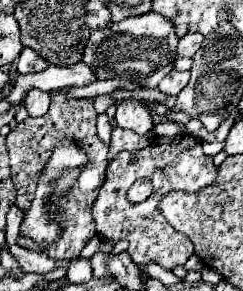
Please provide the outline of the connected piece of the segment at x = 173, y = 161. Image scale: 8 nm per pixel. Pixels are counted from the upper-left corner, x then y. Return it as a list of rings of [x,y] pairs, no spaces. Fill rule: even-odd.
[[[177,134],[173,138],[155,138],[147,148],[137,152],[119,152],[107,166],[105,184],[99,190],[99,196],[93,204],[93,218],[97,222],[97,232],[103,238],[111,240],[127,240],[127,254],[135,264],[157,262],[165,270],[173,270],[175,266],[183,266],[187,258],[193,254],[193,244],[189,238],[179,234],[157,208],[157,198],[171,188],[183,188],[183,192],[195,192],[209,186],[217,178],[217,166],[213,158],[205,156],[201,150],[201,140],[191,134]],[[149,178],[153,180],[153,202],[131,204],[127,200],[127,190],[133,180]]]

